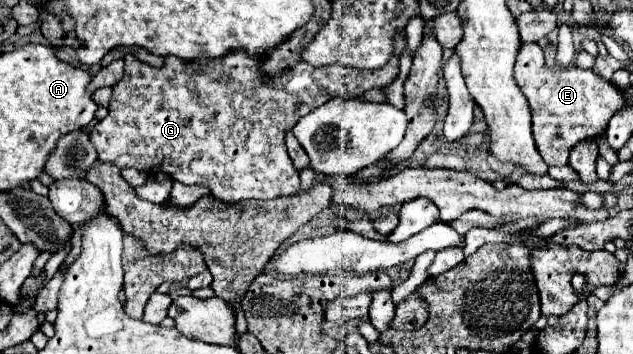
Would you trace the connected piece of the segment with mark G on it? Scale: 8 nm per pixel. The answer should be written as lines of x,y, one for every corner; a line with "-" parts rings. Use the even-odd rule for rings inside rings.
404,34
396,36
396,54
392,56
390,64
386,64
386,68
380,68
380,70
374,70
374,72
362,72
358,68
346,68
344,64
332,64
332,66
322,66
322,68
314,68
310,64
306,64
306,60
300,60
294,68
286,70
286,72
280,72
278,76
272,76
268,78
264,74
264,58
262,56
250,56
248,52
244,50
232,50
228,54
224,54
222,58
212,58
212,60
192,60
192,62
186,62
186,60
180,60
176,56
164,56
164,64
162,68
154,68
150,64
142,64
142,60
138,60
136,56
128,54
124,60
126,60
126,68
124,68
124,76
122,80
116,82
114,90
112,90
112,98
110,98
110,112
104,120
100,120
94,128
92,128
92,142
98,150
98,158
102,162
110,162
118,168
134,168
134,170
140,170
140,172
146,172
146,174
156,174
156,172
164,172
168,174
172,180
182,180
182,184
200,184
200,186
206,186
210,188
212,196
216,196
218,200
224,200
224,202
240,202
240,200
246,200
246,198
256,198
256,200
270,200
270,198
278,198
278,196
290,196
290,194
296,194
300,190
300,172
294,168
294,164
290,164
290,156
286,152
286,146
284,146
284,134
286,130
294,128
294,124
298,122
300,116
312,112
316,106
322,106
324,102
340,96
340,98
356,98
360,94
364,94
366,90
372,90
372,88
382,88
386,84
390,84
396,74
398,74
398,56
402,54
404,50
404,44
406,44
406,38

